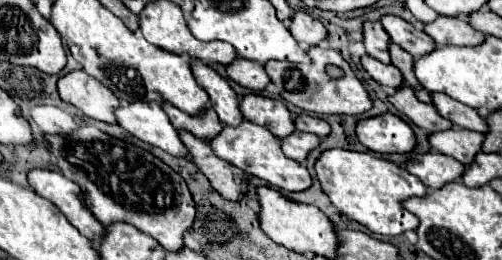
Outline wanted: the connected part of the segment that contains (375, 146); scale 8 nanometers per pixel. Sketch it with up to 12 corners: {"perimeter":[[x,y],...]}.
{"perimeter":[[391,112],[361,120],[357,138],[379,154],[407,154],[411,126]]}

